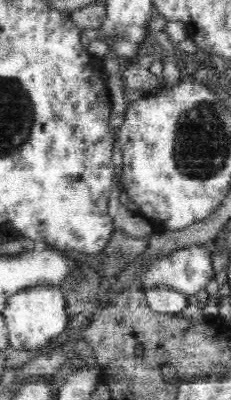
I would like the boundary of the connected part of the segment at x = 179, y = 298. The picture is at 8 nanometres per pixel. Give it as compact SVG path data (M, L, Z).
M164 285L143 287L150 310L164 314L181 314L189 305L186 294Z

